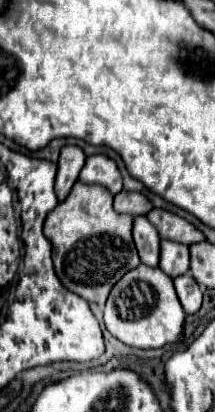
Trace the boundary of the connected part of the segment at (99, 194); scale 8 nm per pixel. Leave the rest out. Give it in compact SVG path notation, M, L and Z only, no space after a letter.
M76 182L72 186L72 192L64 202L60 202L44 222L44 236L52 242L52 260L56 268L56 276L60 282L74 294L82 296L88 302L94 302L98 306L104 306L108 292L112 286L132 268L140 264L134 240L132 240L132 216L130 214L118 214L112 208L112 194L104 186L94 186L94 184L84 184Z

